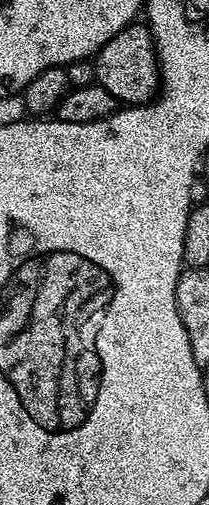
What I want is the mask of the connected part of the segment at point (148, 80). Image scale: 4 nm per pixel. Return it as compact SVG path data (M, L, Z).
M133 22L125 30L113 34L105 46L95 53L94 83L100 84L120 105L138 106L155 99L161 88L159 57L155 55L155 39L146 23Z

